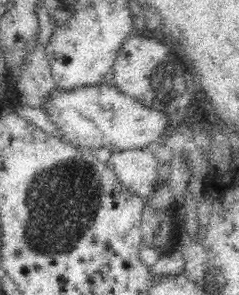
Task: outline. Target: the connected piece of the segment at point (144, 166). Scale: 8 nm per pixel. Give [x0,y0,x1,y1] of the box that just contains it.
[107,147,160,200]

